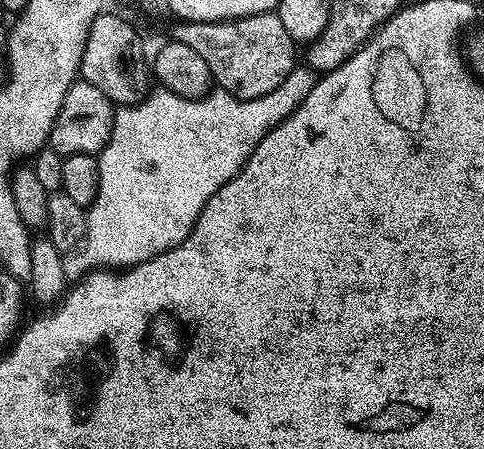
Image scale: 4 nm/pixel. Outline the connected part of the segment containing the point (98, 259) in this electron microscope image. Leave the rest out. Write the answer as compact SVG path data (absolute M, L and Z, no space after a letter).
M298 64L295 65L293 72L286 77L284 84L280 84L280 88L268 92L268 96L260 96L252 100L240 100L220 89L215 89L205 98L181 98L173 94L171 90L158 88L134 106L123 106L115 109L112 136L106 147L97 155L98 167L100 168L100 188L94 205L89 207L86 212L86 240L77 253L65 259L67 279L81 280L99 268L129 268L141 262L152 260L152 256L160 256L160 252L168 252L172 248L176 248L176 244L180 244L190 235L200 212L208 204L208 200L212 200L212 196L216 196L216 192L220 192L220 188L224 188L224 184L228 184L228 180L232 180L242 171L244 164L252 156L256 144L260 144L260 140L264 140L264 136L268 136L268 132L272 128L276 128L285 118L296 112L298 106L312 92L315 81L315 71L305 64Z

